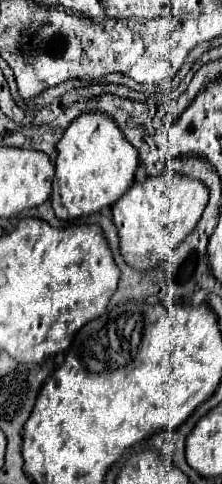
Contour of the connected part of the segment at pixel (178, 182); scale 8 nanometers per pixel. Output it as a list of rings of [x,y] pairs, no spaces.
[[[162,173],[144,181],[134,181],[112,207],[112,221],[120,235],[120,253],[124,261],[140,271],[158,265],[196,227],[206,203],[206,185],[180,173]]]

